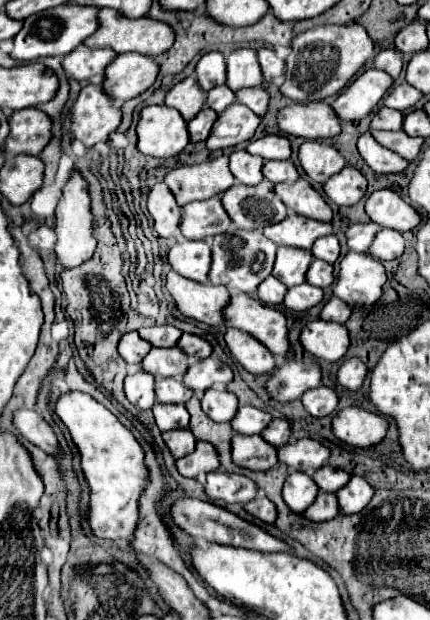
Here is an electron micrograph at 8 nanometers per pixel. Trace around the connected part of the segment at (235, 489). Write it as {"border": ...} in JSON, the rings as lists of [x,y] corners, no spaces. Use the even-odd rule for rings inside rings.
{"border":[[[216,471],[206,475],[206,495],[226,503],[248,503],[256,497],[256,485],[244,475]]]}

